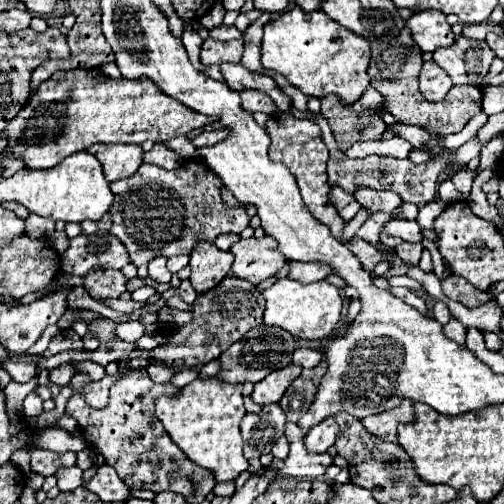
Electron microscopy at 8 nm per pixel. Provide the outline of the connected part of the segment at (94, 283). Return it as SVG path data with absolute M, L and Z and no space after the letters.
M96 270L96 274L88 274L84 278L84 288L88 294L96 300L102 298L120 298L122 292L126 292L128 278L122 274L122 270Z

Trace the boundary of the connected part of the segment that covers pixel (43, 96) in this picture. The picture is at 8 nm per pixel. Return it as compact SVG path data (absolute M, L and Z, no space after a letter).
M78 68L52 74L28 106L8 124L8 152L14 152L26 162L26 168L52 168L66 156L88 150L96 142L142 144L146 140L162 142L174 136L184 136L190 130L214 124L218 118L198 114L188 106L172 100L168 94L146 76L138 80L112 78L100 68Z

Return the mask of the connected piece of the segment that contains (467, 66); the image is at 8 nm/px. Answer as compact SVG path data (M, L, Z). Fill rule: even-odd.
M464 36L456 38L452 46L434 52L434 60L440 68L444 68L456 86L470 84L470 74L484 76L494 58L494 50L484 40L470 40Z

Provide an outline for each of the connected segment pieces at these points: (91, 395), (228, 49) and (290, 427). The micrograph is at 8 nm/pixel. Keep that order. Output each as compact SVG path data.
M118 370L114 376L104 376L102 380L98 380L98 382L90 382L88 386L86 386L86 392L84 392L84 396L86 396L86 402L90 402L90 406L104 406L104 404L108 404L108 390L110 390L110 386L116 382L116 380L120 380L122 378L122 370Z
M204 40L202 44L202 54L200 60L206 66L212 64L222 64L222 62L240 62L244 52L244 40L228 40L228 42L218 42L218 40Z
M286 422L284 434L290 443L290 454L286 460L274 458L266 470L278 472L278 476L292 476L292 478L306 478L316 480L326 468L332 464L330 454L310 454L304 450L302 432L296 423Z

